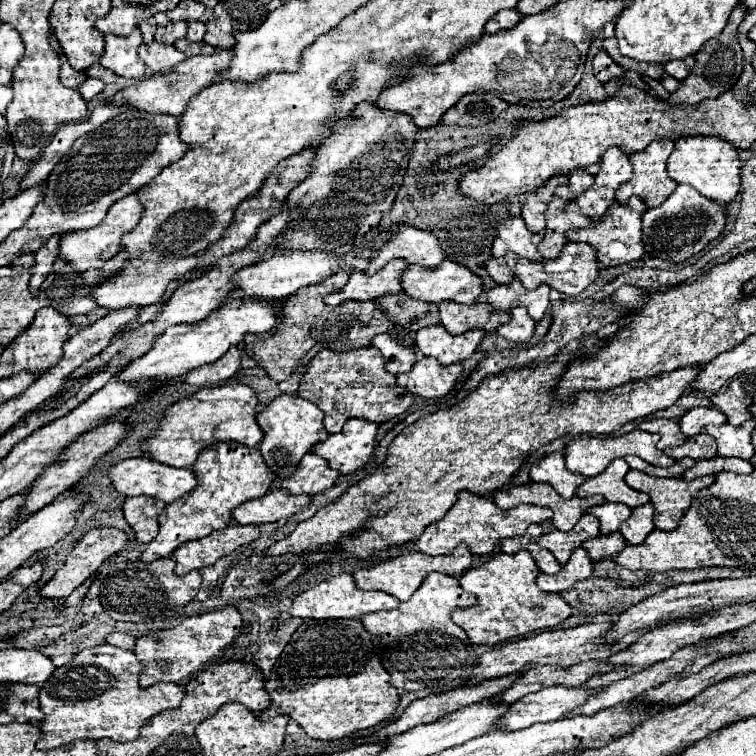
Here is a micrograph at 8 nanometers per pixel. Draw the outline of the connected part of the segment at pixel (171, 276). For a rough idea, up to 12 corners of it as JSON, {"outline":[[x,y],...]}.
{"outline":[[204,252],[168,262],[132,260],[92,292],[100,306],[158,304]]}

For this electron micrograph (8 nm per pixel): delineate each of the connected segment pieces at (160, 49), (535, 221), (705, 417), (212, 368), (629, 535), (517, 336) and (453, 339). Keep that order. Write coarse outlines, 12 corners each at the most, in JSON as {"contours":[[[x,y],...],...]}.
{"contours":[[[142,44],[138,54],[154,76],[170,76],[186,58],[174,46]],[[552,176],[522,206],[530,232],[546,228],[548,198],[568,176]],[[694,408],[678,422],[688,438],[702,434],[708,424],[724,424],[718,408]],[[232,346],[220,360],[188,372],[196,388],[218,386],[240,368]],[[654,506],[632,510],[620,526],[628,544],[642,544],[654,530]],[[512,308],[510,322],[500,326],[502,338],[530,342],[536,322],[526,308]],[[442,324],[414,334],[424,356],[450,366],[474,354],[486,336],[470,330],[452,336]]]}

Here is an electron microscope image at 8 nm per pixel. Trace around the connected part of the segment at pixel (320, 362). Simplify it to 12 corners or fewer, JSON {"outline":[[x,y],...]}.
{"outline":[[378,348],[320,350],[300,398],[330,434],[348,418],[386,422],[414,394]]}

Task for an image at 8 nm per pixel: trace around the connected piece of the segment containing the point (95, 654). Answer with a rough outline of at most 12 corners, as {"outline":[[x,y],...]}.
{"outline":[[110,644],[82,650],[40,688],[48,752],[134,742],[180,684],[142,688]]}

